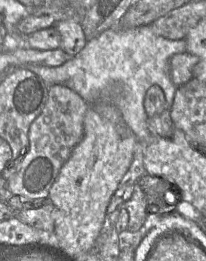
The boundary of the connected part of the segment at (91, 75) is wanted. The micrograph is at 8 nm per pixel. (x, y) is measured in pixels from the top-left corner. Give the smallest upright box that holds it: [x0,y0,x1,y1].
[20,25,186,145]

